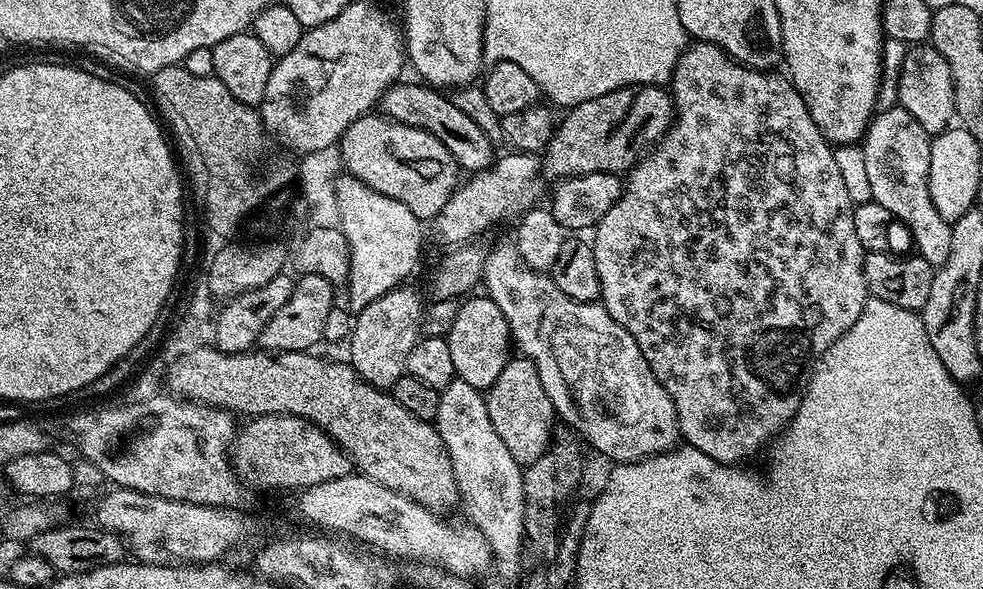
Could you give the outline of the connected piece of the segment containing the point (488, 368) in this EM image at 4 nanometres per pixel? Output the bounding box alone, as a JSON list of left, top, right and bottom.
[446,294,512,378]

